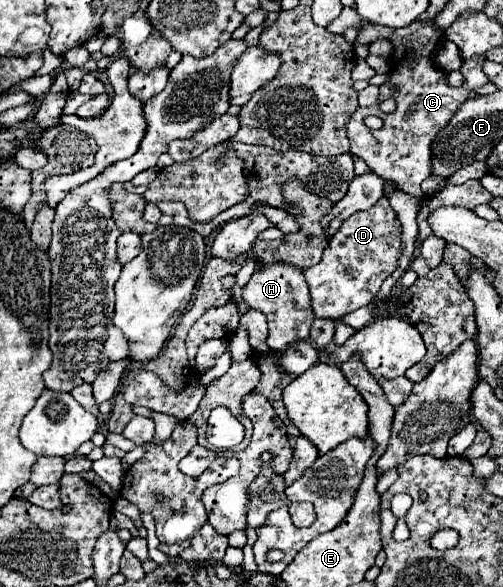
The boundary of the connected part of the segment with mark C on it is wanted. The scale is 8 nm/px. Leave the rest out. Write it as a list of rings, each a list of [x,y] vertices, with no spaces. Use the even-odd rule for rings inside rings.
[[[416,21],[400,29],[388,29],[382,25],[362,25],[356,41],[368,41],[368,37],[384,37],[388,41],[394,41],[396,47],[394,57],[404,57],[404,59],[398,59],[394,63],[392,77],[388,79],[388,83],[380,87],[378,103],[370,107],[358,107],[358,111],[354,111],[354,115],[350,117],[348,121],[350,153],[364,159],[366,165],[384,181],[392,181],[402,191],[420,199],[424,197],[420,183],[432,175],[432,139],[446,127],[454,111],[468,99],[470,93],[460,87],[456,89],[448,87],[446,73],[434,65],[432,55],[444,33],[436,31],[432,27],[432,21]],[[386,99],[396,101],[394,113],[386,115],[380,111],[380,103]],[[366,115],[382,117],[384,121],[382,129],[370,131],[362,123]]]

